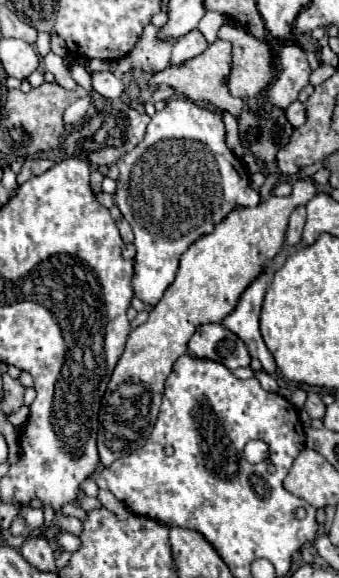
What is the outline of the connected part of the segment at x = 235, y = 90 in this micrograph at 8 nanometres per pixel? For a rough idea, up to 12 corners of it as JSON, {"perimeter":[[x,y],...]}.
{"perimeter":[[229,24],[233,96],[259,96],[275,78],[271,46]]}

